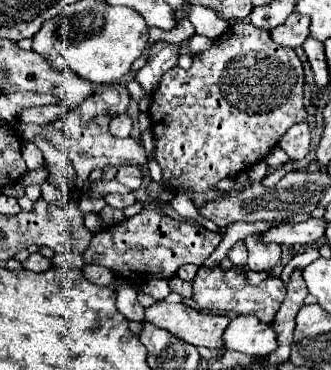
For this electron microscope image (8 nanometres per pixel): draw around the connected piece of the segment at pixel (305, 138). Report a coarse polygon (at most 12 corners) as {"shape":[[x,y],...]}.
{"shape":[[306,122],[292,126],[278,146],[302,160],[310,148]]}

